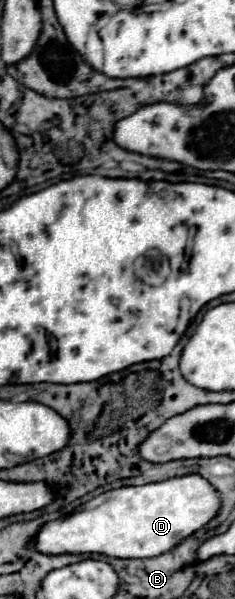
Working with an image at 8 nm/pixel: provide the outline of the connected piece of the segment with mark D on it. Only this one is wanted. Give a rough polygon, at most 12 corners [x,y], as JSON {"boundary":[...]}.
{"boundary":[[198,474],[122,486],[26,548],[152,558],[218,514]]}

